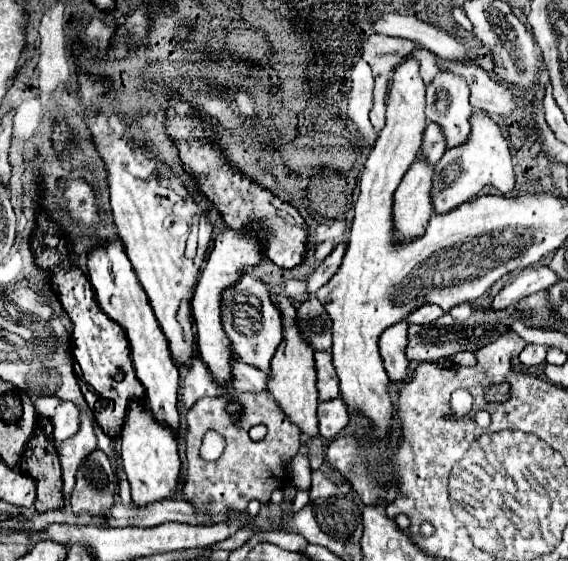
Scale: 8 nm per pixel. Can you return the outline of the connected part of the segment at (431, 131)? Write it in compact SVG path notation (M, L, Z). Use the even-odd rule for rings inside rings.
M428 124L422 138L420 158L426 160L430 166L434 166L444 152L446 152L446 142L442 140L442 130L438 130L438 124Z

